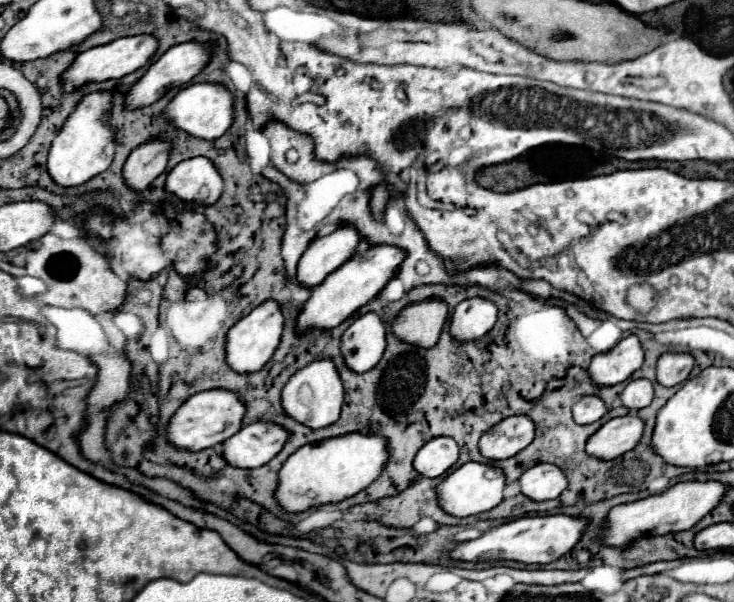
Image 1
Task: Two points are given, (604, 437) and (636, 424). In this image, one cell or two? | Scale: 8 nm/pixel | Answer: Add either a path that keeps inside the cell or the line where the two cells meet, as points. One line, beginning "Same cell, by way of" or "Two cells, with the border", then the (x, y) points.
Same cell, by way of (620, 436)

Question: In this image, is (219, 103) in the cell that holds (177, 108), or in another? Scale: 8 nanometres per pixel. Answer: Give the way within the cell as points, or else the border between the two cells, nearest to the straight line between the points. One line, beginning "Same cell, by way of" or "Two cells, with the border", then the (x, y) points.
Same cell, by way of (199, 108)

